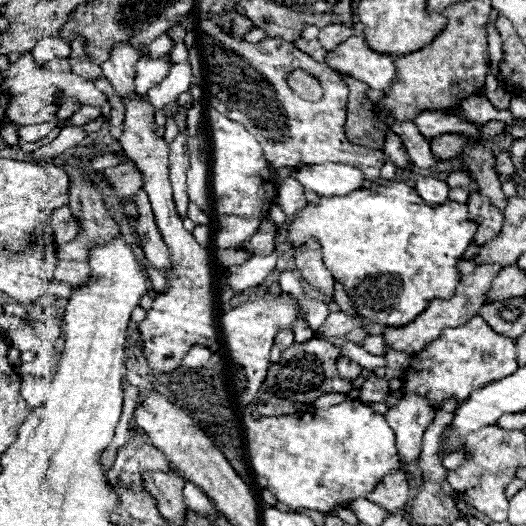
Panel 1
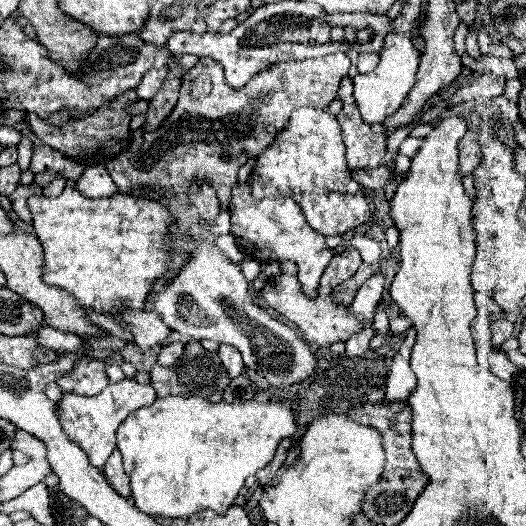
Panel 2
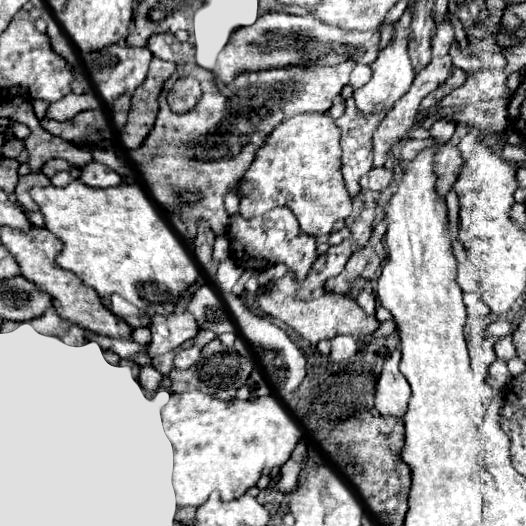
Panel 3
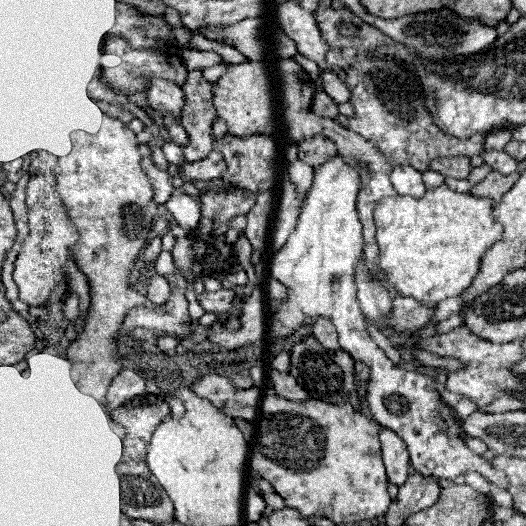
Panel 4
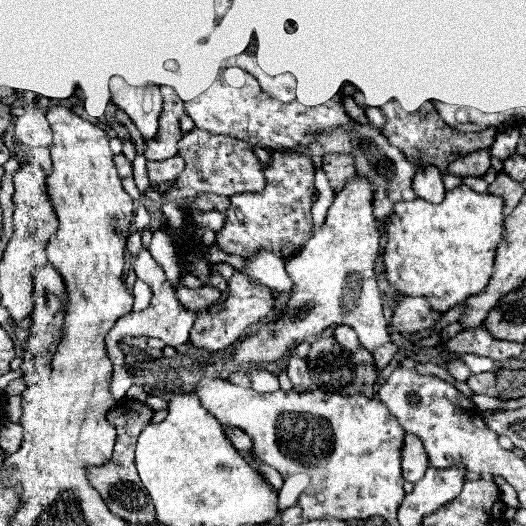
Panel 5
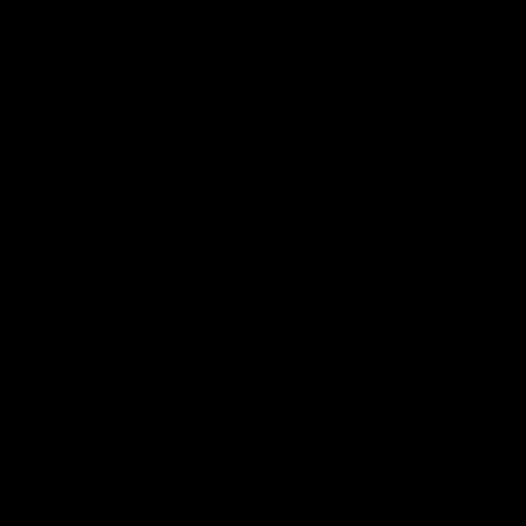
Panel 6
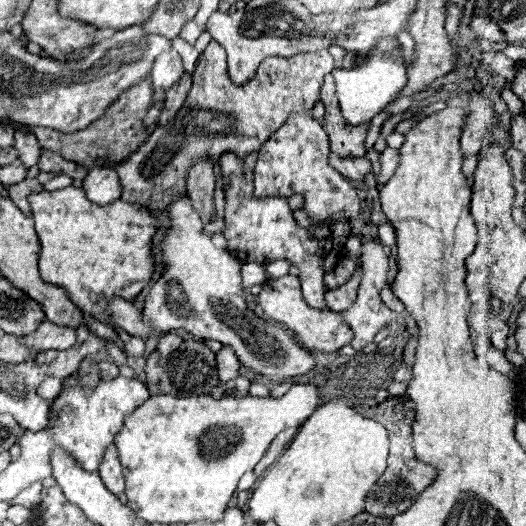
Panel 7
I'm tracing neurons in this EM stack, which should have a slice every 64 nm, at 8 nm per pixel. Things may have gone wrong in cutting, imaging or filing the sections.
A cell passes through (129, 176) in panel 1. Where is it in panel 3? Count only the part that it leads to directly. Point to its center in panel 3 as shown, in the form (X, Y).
(379, 179)

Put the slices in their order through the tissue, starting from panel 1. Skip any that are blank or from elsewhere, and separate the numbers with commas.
1, 3, 2, 7, 5, 4

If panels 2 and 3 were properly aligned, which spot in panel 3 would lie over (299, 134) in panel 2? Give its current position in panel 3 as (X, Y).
(293, 143)

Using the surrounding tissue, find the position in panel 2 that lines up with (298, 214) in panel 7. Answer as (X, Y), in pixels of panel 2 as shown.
(304, 215)

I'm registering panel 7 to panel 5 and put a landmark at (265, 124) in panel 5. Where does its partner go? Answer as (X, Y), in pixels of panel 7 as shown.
(255, 112)

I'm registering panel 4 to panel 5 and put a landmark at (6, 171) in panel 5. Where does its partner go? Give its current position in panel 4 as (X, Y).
(17, 175)

